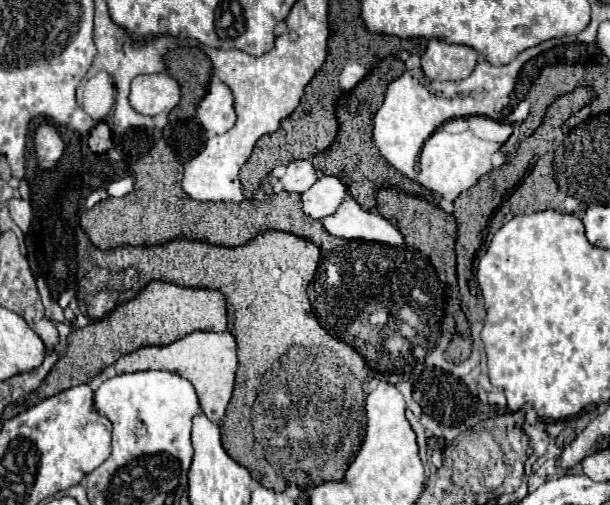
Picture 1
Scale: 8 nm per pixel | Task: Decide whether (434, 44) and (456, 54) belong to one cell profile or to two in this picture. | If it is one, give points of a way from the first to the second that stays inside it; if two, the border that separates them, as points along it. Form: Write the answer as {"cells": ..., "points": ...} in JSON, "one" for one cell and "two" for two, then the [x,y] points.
{"cells":"one","points":[[445,47]]}

